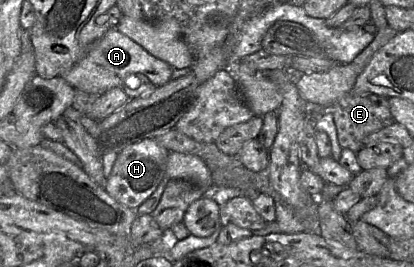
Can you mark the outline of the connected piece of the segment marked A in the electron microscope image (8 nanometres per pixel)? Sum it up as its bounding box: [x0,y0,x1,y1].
[61,28,173,95]

